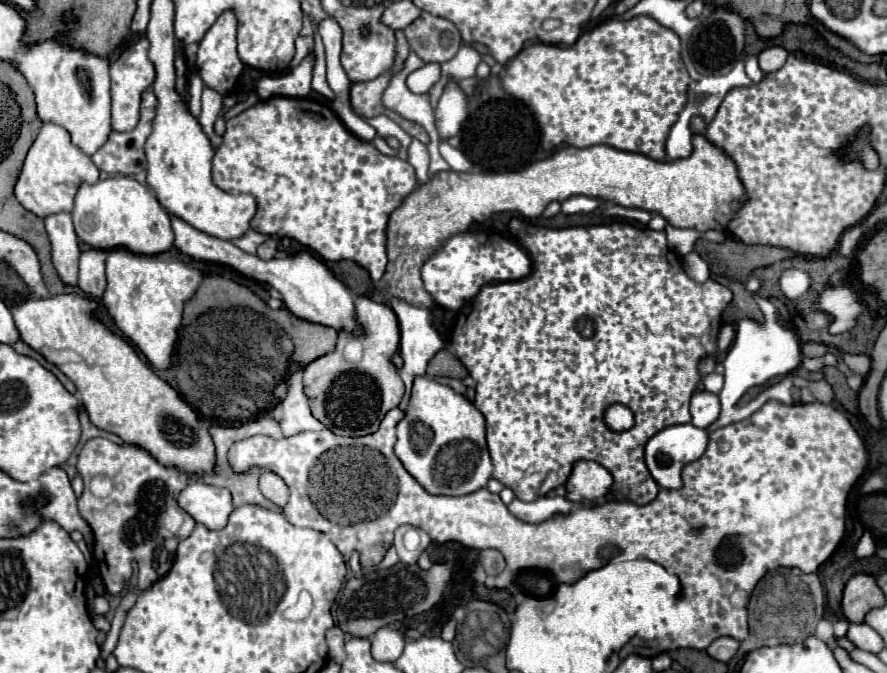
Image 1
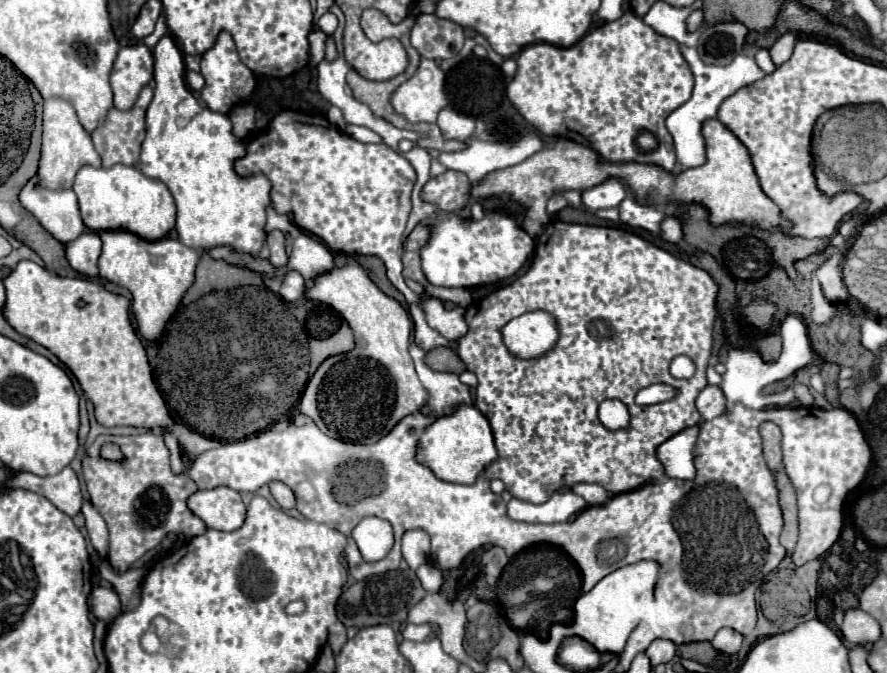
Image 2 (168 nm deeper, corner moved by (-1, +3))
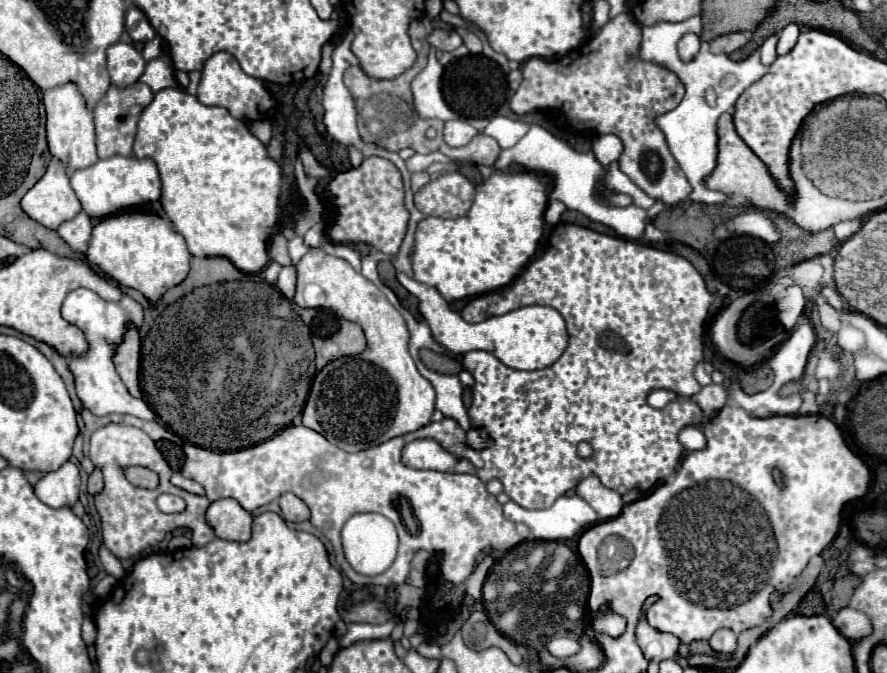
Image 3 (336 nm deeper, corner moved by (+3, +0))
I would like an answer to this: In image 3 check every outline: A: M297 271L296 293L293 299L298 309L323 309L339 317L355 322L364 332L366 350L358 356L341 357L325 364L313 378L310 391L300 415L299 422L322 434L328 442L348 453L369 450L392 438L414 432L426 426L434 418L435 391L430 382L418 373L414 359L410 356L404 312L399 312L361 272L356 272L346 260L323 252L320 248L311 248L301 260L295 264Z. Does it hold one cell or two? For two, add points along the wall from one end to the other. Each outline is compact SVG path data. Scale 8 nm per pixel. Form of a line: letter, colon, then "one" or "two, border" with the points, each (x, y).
A: one

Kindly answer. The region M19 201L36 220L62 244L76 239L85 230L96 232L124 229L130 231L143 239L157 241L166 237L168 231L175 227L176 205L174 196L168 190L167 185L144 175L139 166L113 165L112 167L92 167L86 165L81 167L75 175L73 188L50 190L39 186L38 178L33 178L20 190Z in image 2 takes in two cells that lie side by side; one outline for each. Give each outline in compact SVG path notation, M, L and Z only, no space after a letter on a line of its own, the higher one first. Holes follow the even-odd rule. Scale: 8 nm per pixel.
M139 166L81 167L73 191L78 196L82 222L87 230L101 232L124 229L143 239L157 241L175 227L176 205L167 185L144 175Z
M35 177L20 190L19 201L62 244L73 241L87 230L73 188L50 190L39 186Z

